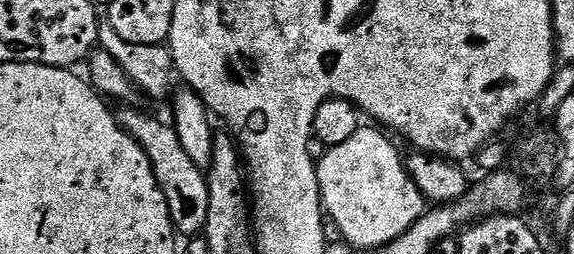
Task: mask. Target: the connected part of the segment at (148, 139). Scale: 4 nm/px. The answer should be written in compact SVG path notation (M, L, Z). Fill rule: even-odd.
M132 106L119 109L120 125L139 142L146 158L150 158L154 178L158 178L158 186L166 194L166 206L170 210L173 228L184 238L201 235L210 214L210 190L205 169L194 166L194 161L186 155L186 150L171 123L163 124L158 117L151 116L140 108L128 107Z

